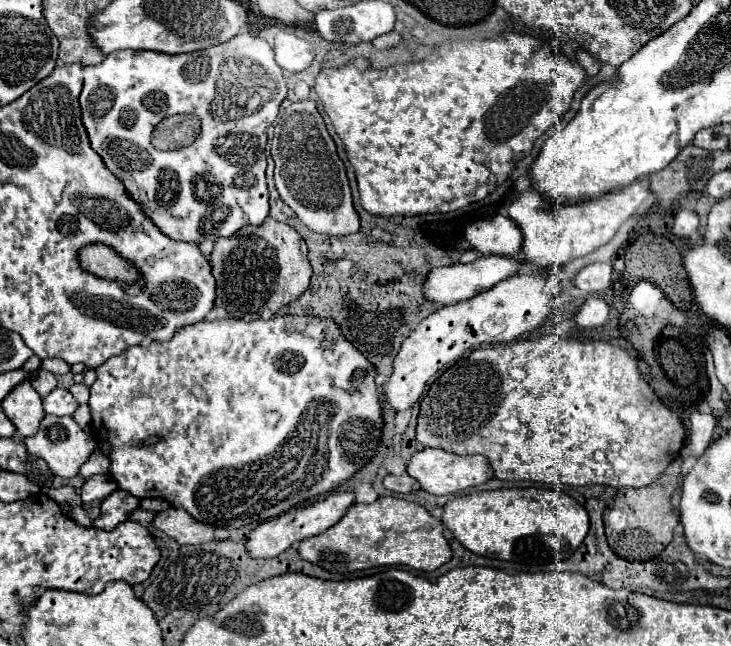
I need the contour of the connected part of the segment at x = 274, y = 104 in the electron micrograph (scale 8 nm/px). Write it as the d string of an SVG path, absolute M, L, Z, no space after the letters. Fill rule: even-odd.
M241 32L225 44L191 54L169 56L149 50L111 52L101 64L83 68L79 106L91 148L101 156L105 168L123 182L127 194L141 206L145 216L149 216L165 236L199 244L203 240L229 238L247 224L259 226L265 222L269 214L265 130L275 120L285 96L287 84L283 70L275 64L273 48L263 38ZM173 114L195 114L201 120L199 136L191 146L175 152L159 152L151 146L151 132L163 118ZM133 184L159 184L163 188L199 186L199 190L133 190Z

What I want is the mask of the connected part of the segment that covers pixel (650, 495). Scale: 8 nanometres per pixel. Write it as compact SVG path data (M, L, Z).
M675 458L669 464L669 468L661 474L661 478L645 488L619 490L613 502L607 506L603 524L605 524L609 546L617 556L635 562L645 562L659 556L665 550L665 546L671 542L673 530L679 522L675 508L671 508L671 494L679 486L681 462L683 462L681 458Z

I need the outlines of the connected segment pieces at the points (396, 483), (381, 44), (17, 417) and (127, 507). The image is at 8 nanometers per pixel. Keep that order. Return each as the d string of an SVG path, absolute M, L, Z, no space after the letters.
M389 474L389 476L383 478L383 486L385 486L387 490L399 492L399 494L407 494L407 492L411 492L411 486L413 486L413 484L415 484L415 480L413 480L409 474L401 474L401 476L393 476L393 474Z
M393 30L393 32L387 32L387 34L379 36L379 38L375 38L375 40L373 40L373 46L375 46L377 50L385 50L385 48L393 48L393 46L397 46L399 40L401 40L401 36Z
M29 382L19 384L3 402L3 412L15 424L17 432L27 438L37 434L37 428L45 416L43 400Z
M115 490L111 496L107 496L101 504L101 516L93 520L95 528L101 530L113 530L117 524L129 520L131 512L135 512L141 506L141 500L131 496L125 490Z

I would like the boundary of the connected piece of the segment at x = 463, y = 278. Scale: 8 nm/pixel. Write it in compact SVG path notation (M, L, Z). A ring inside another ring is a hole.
M481 256L471 264L451 264L443 268L431 268L423 282L423 296L425 300L439 304L439 306L457 304L457 302L477 296L481 290L493 288L499 280L505 280L513 276L515 272L519 272L519 268L521 268L521 260L505 258L505 256Z

